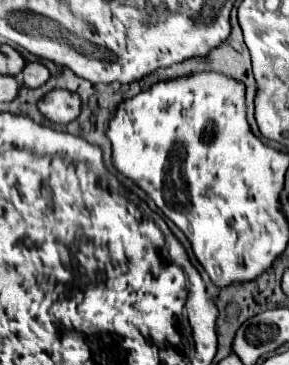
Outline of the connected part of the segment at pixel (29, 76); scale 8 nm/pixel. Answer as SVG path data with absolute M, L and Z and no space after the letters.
M29 62L21 72L21 80L27 88L39 88L49 80L49 70L39 62Z

